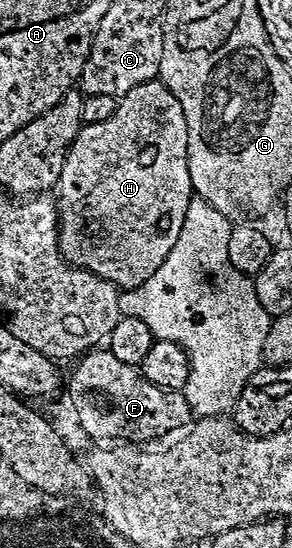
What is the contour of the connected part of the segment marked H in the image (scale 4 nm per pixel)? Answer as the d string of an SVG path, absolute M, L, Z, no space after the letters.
M159 78L150 82L142 82L142 86L134 86L134 90L119 97L114 114L110 114L110 118L106 118L106 122L85 124L80 129L80 133L74 138L74 142L66 154L66 162L62 166L58 185L59 192L60 253L64 255L65 260L74 268L85 268L88 272L106 278L121 290L141 286L142 282L158 270L158 266L162 265L170 250L173 249L174 242L177 241L178 234L182 231L182 222L185 221L187 207L190 206L194 197L190 182L190 166L188 165L188 127L186 126L186 114L182 114L182 102L178 102L178 98L174 98L174 94Z

